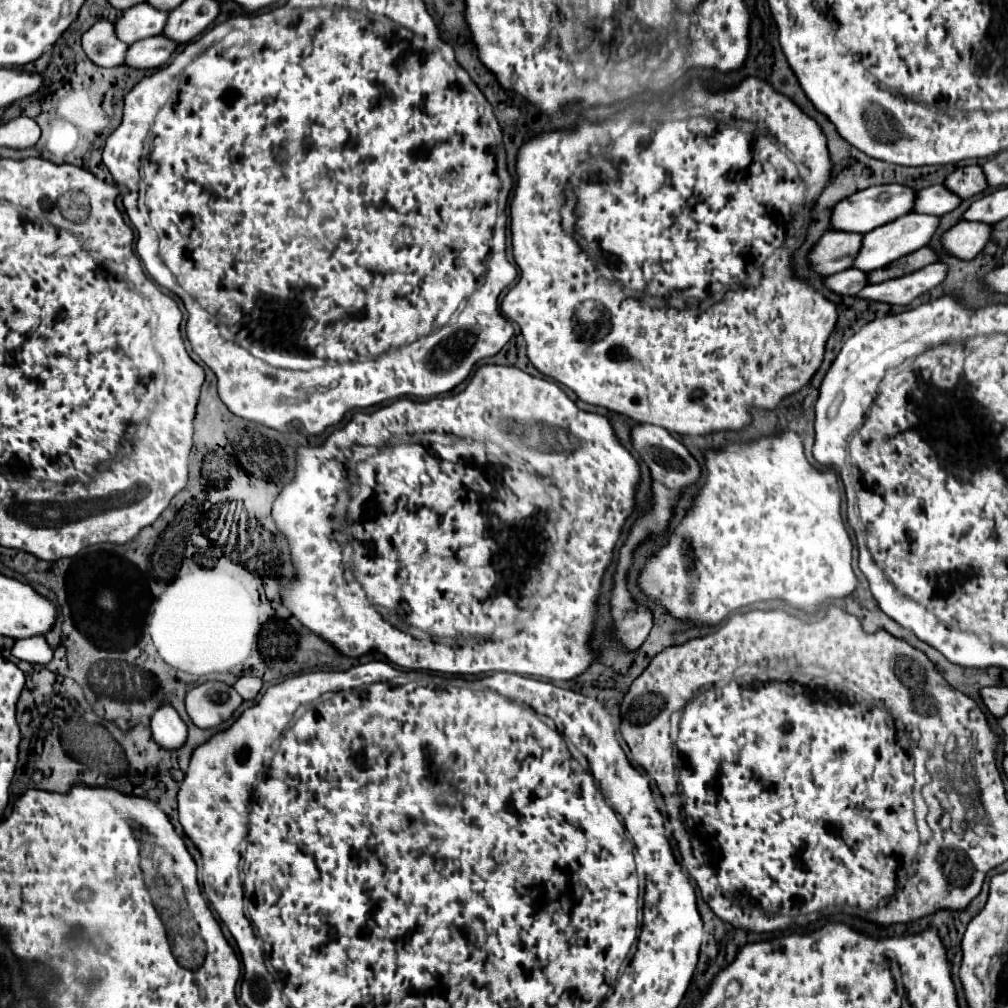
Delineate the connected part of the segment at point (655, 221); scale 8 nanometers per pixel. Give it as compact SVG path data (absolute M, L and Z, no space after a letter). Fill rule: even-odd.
M747 76L739 86L731 86L727 90L717 90L717 92L707 88L703 80L693 78L679 92L664 100L663 105L661 100L627 105L612 118L596 122L595 124L586 120L583 115L579 115L576 128L561 128L561 130L553 130L553 132L539 132L531 140L523 142L523 146L517 152L517 164L515 164L517 182L515 194L513 194L509 205L513 258L515 258L515 264L519 266L519 270L521 270L521 278L507 292L507 296L503 298L501 312L505 316L509 316L509 320L519 322L521 334L523 334L525 344L527 344L527 356L529 356L531 364L541 374L545 374L545 376L565 384L567 388L571 388L587 404L603 406L607 410L625 414L625 416L633 418L635 422L655 424L655 426L661 426L661 428L665 428L669 432L699 434L699 436L725 432L725 430L741 430L741 428L745 428L745 426L749 426L753 422L751 408L775 410L775 408L781 406L781 402L787 396L793 396L795 392L801 392L811 382L813 374L819 370L819 366L823 362L825 344L827 344L827 340L829 340L829 336L835 330L835 324L837 324L837 308L835 308L835 304L831 304L831 300L827 300L819 290L815 290L809 280L797 278L795 274L791 278L791 268L775 268L771 278L761 280L757 288L729 290L729 286L745 284L747 278L757 268L761 268L767 262L769 256L773 256L777 250L781 250L785 246L789 236L795 236L795 228L789 224L791 218L797 216L799 210L805 204L806 206L814 204L823 189L829 184L829 180L831 180L833 160L831 160L831 154L829 154L829 148L827 148L827 138L823 136L819 124L811 116L807 116L793 100L785 100L785 98L787 96L775 92L775 88L767 80L757 78L757 76ZM724 118L731 118L731 120L724 124ZM749 118L755 120L757 124L750 121ZM593 151L603 151L599 176L587 176L587 174L581 176L581 184L575 188L577 204L573 208L573 214L575 214L575 234L579 238L583 238L589 244L589 248L591 248L591 256L587 256L587 254L581 252L581 248L577 248L579 244L573 238L569 238L565 234L565 230L561 228L559 208L566 203L566 191L569 189L573 174L579 174L579 164L584 164ZM603 258L605 260L613 260L615 282L607 280L601 272L595 270L593 260L603 260ZM623 288L627 288L633 294L635 292L641 292L641 294L635 294L639 298L625 296ZM675 290L679 290L681 298L689 304L683 310L677 311L671 307L651 308L651 306L647 306L647 302L643 298L643 296L649 296L649 298L665 300L665 298L669 298L669 292L675 292ZM709 290L715 290L715 292L717 290L721 290L721 292L727 290L727 292L725 292L725 296L721 300L710 306L706 312L700 315L691 313L691 307L698 307L699 305L697 304L707 296ZM587 300L601 302L607 308L607 316L609 316L609 334L607 336L593 338L593 336L579 336L577 334L575 312Z

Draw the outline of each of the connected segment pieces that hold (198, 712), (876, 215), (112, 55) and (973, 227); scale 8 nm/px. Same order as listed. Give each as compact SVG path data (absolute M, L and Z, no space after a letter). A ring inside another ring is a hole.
M205 682L193 688L185 698L187 714L199 728L215 728L229 720L241 702L243 698L237 690L223 682Z
M885 184L885 186L871 186L863 192L855 192L855 196L849 196L847 200L841 200L835 206L835 214L831 218L831 228L833 230L845 230L845 232L859 232L867 234L883 224L889 224L897 220L899 216L911 214L915 208L915 198L917 190L903 186L903 184ZM887 194L887 200L881 200L881 196Z
M99 22L83 34L83 50L97 66L121 66L125 62L129 46L115 34L113 22Z
M961 220L943 234L943 248L961 260L973 260L989 242L993 226Z

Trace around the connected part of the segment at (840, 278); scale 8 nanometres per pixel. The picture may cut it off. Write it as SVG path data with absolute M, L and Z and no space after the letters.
M849 268L849 270L843 270L839 274L827 276L825 284L837 294L855 296L857 292L861 292L869 284L869 274L859 270L859 268Z

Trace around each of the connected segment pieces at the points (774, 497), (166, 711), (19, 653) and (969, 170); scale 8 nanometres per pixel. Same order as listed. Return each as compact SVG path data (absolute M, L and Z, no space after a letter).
M785 430L781 436L775 438L761 438L757 442L751 444L731 444L721 452L707 452L707 484L699 490L693 510L685 516L685 520L675 528L675 532L669 536L667 546L663 546L645 566L645 570L641 572L641 588L645 594L653 596L657 602L661 602L669 614L673 614L679 620L691 620L693 624L711 624L714 630L721 626L721 622L727 621L735 614L746 614L751 610L773 610L781 608L788 614L797 615L805 622L814 622L816 616L821 616L827 606L829 598L845 598L855 590L857 578L853 576L853 568L851 568L851 540L849 534L843 526L841 514L839 514L839 504L841 504L841 494L839 494L839 482L835 472L827 470L827 472L819 472L815 470L805 454L803 454L803 444L801 438L791 432Z
M163 704L151 716L151 732L155 742L165 750L177 750L187 742L187 724L171 704Z
M35 636L31 640L17 640L13 650L13 656L17 656L19 660L31 662L31 664L49 664L53 660L53 648L47 644L47 640L43 636Z
M965 166L965 168L957 168L953 174L947 176L945 186L949 190L953 190L957 196L961 198L971 198L977 196L981 192L985 192L989 188L987 178L983 174L981 166Z

